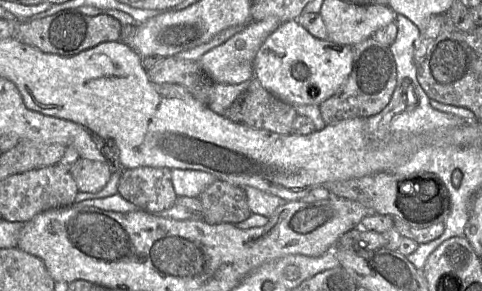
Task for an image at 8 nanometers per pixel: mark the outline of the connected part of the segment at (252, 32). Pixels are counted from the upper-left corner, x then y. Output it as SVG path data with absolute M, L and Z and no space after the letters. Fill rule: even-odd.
M273 16L261 21L252 20L226 42L214 47L197 61L215 83L240 84L251 81L254 77L254 59L259 48L280 25L281 22Z

